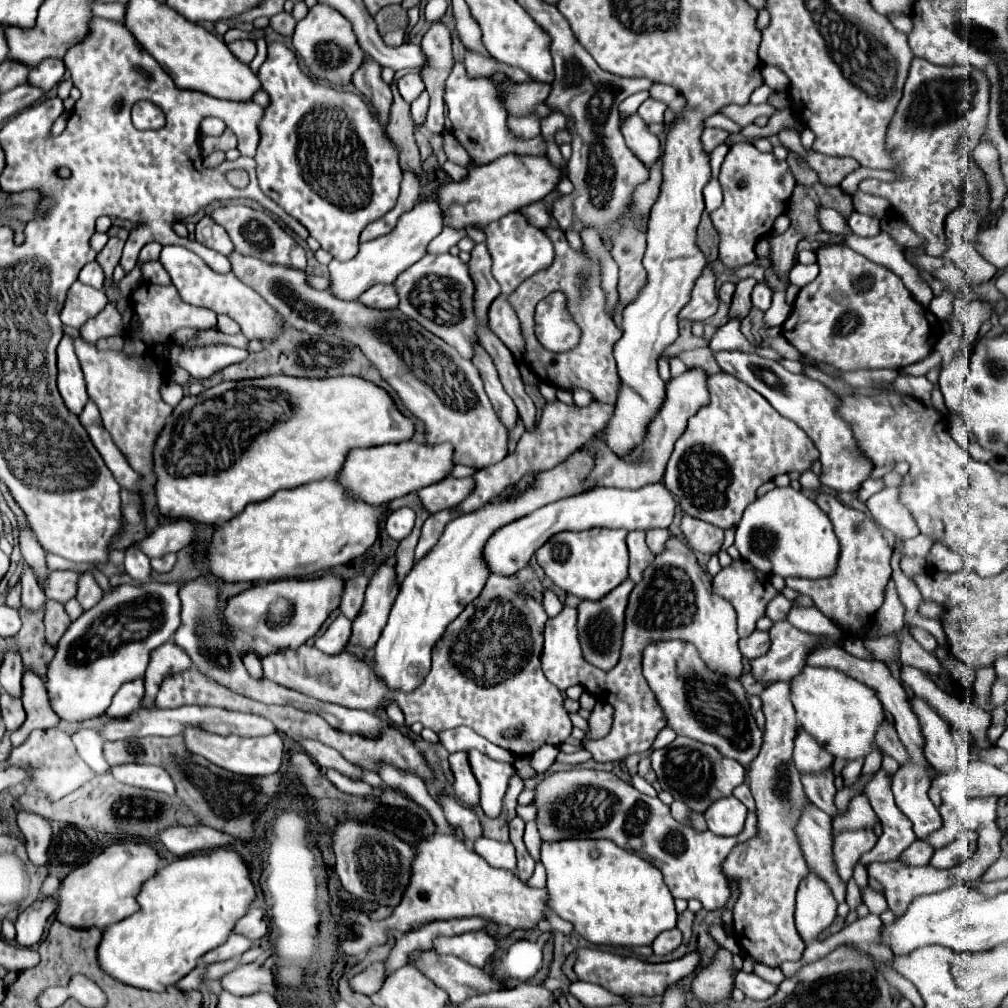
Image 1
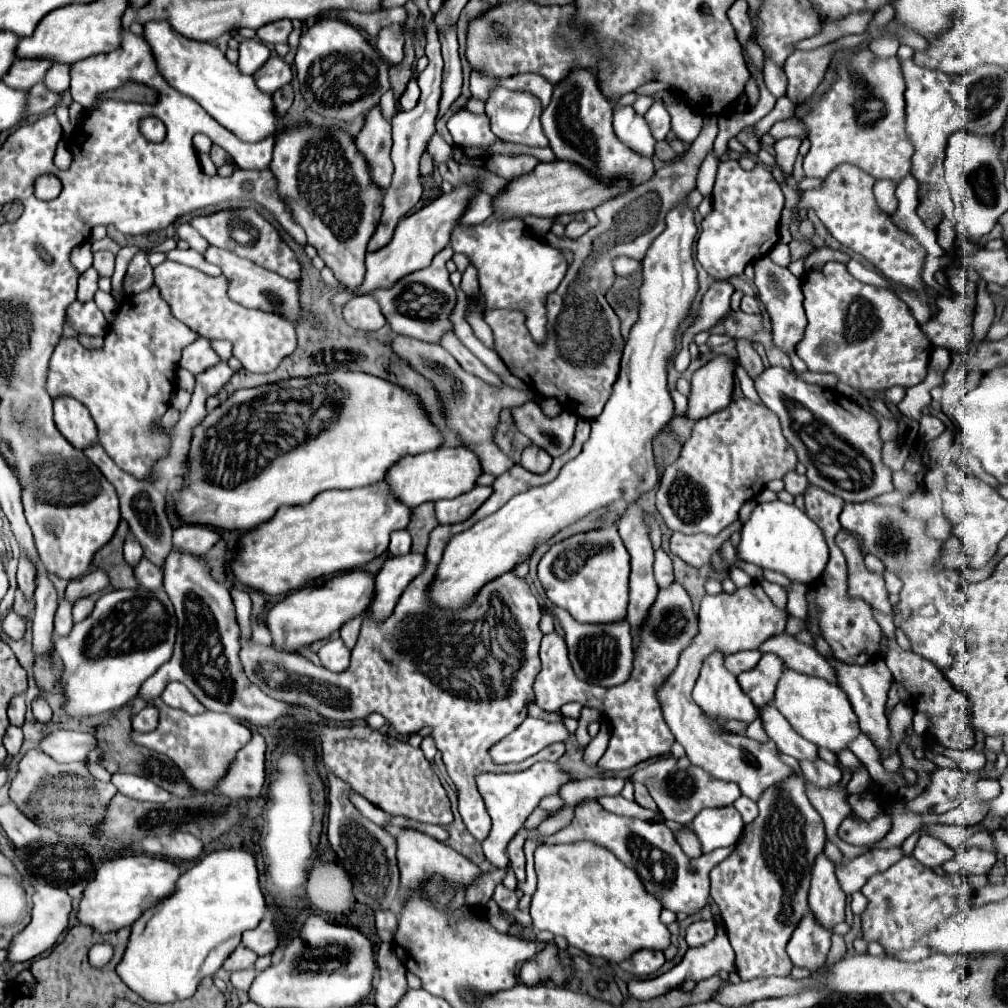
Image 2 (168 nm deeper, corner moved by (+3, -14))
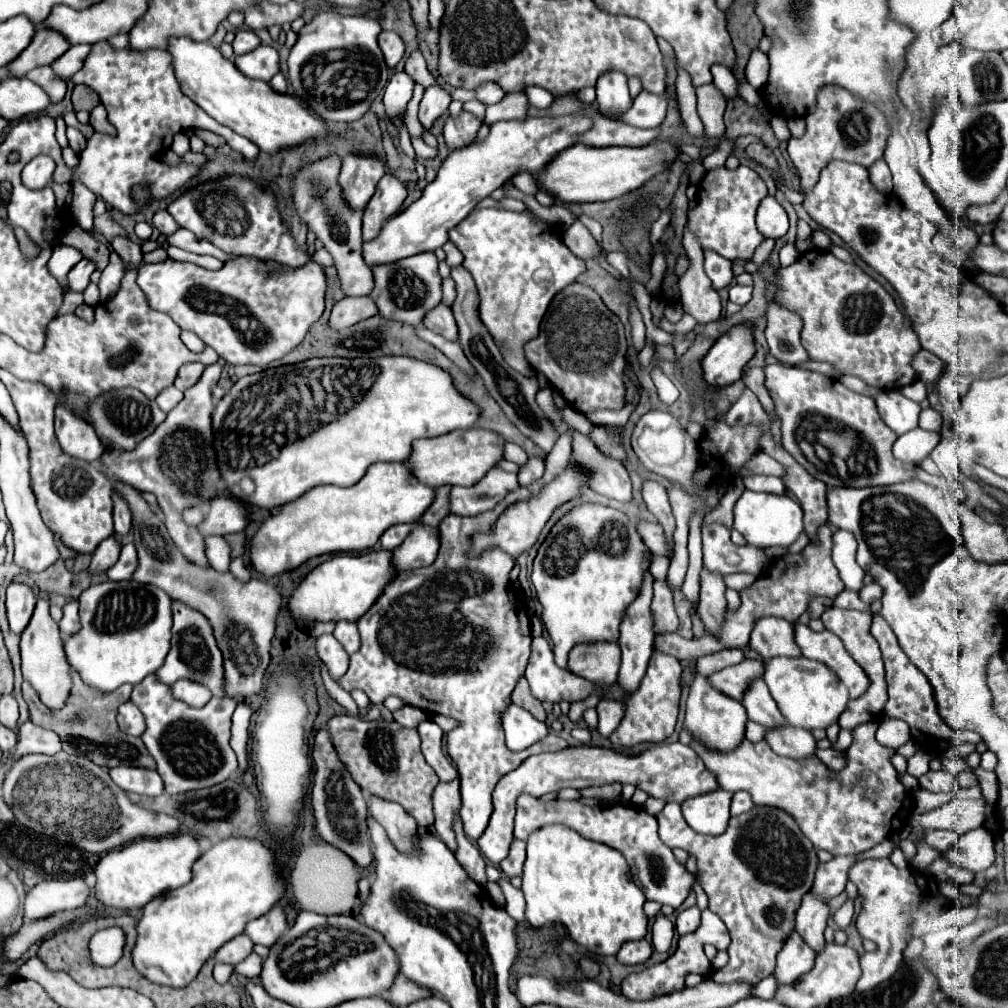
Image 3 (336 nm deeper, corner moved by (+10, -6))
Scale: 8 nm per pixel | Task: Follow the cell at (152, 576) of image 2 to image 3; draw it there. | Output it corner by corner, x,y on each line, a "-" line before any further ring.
124,544
118,562
110,570
106,570
106,576
114,582
128,580
128,578
132,578
132,572
136,570
136,562
138,562
138,558
136,558
134,544

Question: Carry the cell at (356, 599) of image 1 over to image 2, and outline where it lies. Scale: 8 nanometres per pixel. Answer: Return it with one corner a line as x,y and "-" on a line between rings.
355,616
355,618
351,618
349,622
345,622
341,626
341,638
347,644
347,648
353,648
355,646
357,634
359,634
359,628
361,628
361,622
363,622
363,618
361,616

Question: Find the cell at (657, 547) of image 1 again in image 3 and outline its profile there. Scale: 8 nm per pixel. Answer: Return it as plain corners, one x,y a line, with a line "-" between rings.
654,582
654,600
652,600
652,620
654,634
668,634
678,630
678,616
672,602
672,592
666,582

